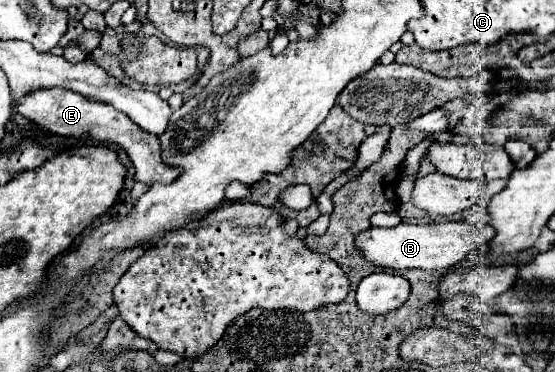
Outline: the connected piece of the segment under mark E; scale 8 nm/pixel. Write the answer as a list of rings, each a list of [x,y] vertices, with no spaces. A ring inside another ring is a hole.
[[[55,87],[55,89],[29,93],[27,99],[17,105],[17,111],[25,119],[43,127],[45,131],[61,135],[61,137],[109,141],[109,143],[121,145],[135,165],[135,179],[141,183],[147,183],[147,185],[151,185],[151,183],[173,183],[181,175],[179,167],[169,167],[161,159],[159,137],[149,135],[147,131],[137,127],[137,123],[133,123],[125,113],[117,111],[115,107],[111,107],[107,103],[93,103],[75,91]]]

